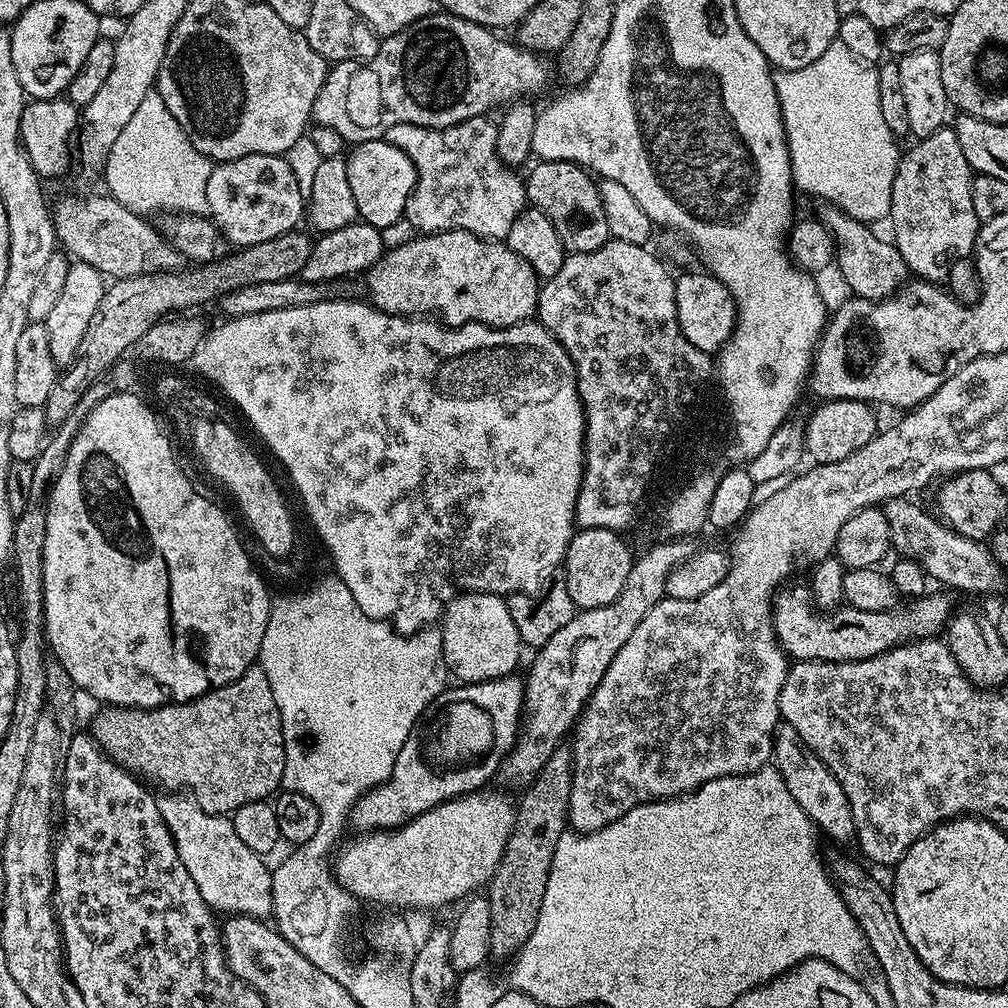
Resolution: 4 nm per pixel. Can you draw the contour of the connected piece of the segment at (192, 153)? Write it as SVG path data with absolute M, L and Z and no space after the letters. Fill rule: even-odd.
M153 90L142 98L134 118L126 122L118 142L108 155L102 169L108 183L107 195L113 196L122 206L132 212L176 212L189 216L202 216L208 211L206 202L206 182L210 178L214 164L186 138L182 126L174 122L174 114L166 110L159 94Z

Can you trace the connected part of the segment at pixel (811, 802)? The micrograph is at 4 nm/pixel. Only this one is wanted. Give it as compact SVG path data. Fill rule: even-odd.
M783 722L777 724L776 735L772 737L772 760L786 782L786 790L790 790L794 802L802 806L802 810L811 818L813 824L818 826L819 831L823 835L825 832L832 840L841 840L842 843L851 845L856 838L856 827L846 790L842 790L838 778L830 774L818 754L814 754L814 750L810 750L810 746L802 742L794 726Z

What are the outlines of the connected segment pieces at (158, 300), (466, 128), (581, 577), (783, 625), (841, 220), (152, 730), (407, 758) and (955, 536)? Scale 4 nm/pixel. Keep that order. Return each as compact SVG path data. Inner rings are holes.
M293 230L278 238L252 244L249 248L240 248L218 262L194 266L190 271L156 272L154 275L131 276L109 283L90 318L90 326L86 326L86 335L78 345L74 362L57 375L54 390L50 390L50 398L44 404L44 417L49 425L66 422L66 418L70 418L70 410L78 406L82 394L86 394L86 390L90 390L90 386L94 386L104 372L109 372L132 349L134 342L146 334L146 330L164 317L177 313L174 311L208 304L211 300L212 303L219 301L220 297L242 286L299 277L302 266L306 266L306 258L310 258L314 243L313 237L300 231Z
M487 115L475 116L449 128L427 128L413 124L390 126L386 139L398 146L410 162L414 162L416 185L408 199L406 219L417 233L464 230L484 240L507 241L514 218L518 218L526 206L526 184L512 173L515 171L509 165L500 161L500 155L496 153L497 125L493 121L491 124L488 119Z
M580 528L573 535L564 555L562 571L570 598L577 609L606 606L614 602L618 594L622 594L622 586L626 586L626 574L630 574L634 559L634 552L628 549L624 538L621 533L605 528Z
M807 587L787 588L774 601L772 624L776 627L776 636L784 651L796 662L841 664L874 658L883 652L899 648L901 644L927 640L943 633L954 612L951 598L943 596L948 595L943 591L915 597L911 602L905 603L908 604L905 608L897 606L889 612L841 606L827 613L812 603L812 593Z
M825 207L822 223L832 234L834 241L834 264L840 267L840 276L848 283L852 296L867 300L884 300L909 279L910 273L902 254L891 239L883 240L871 232L869 225L855 220L841 208Z
M258 666L248 668L238 679L229 684L223 684L221 688L213 688L205 696L198 696L187 704L163 704L160 708L121 708L119 706L104 706L101 712L92 720L90 735L99 744L103 752L122 768L145 781L153 780L161 784L164 790L172 794L187 794L199 804L201 810L215 816L223 816L236 812L242 806L246 806L255 800L267 801L268 795L275 793L284 782L284 735L282 734L282 718L278 714L278 706L274 702L274 690L270 690L270 681L266 674Z
M519 675L499 676L497 680L484 680L481 684L461 683L460 688L455 686L449 687L437 700L428 707L420 715L420 720L414 726L414 730L410 730L410 738L406 738L406 742L402 746L402 750L398 750L398 758L394 762L394 770L390 774L390 778L386 783L379 784L376 788L371 788L369 792L365 792L361 796L359 802L352 807L352 815L350 817L351 827L360 829L356 830L387 830L389 828L399 828L402 824L409 824L414 818L418 818L422 814L426 814L426 810L430 810L434 806L438 806L442 802L454 799L455 796L465 796L467 792L478 792L485 787L484 784L491 776L495 777L500 770L500 763L504 761L513 746L516 745L516 737L522 731L522 717L524 715L524 680Z
M901 498L898 500L886 500L882 507L886 514L886 522L890 526L890 534L892 535L892 548L900 551L901 557L909 560L916 560L927 570L929 577L933 581L936 580L945 589L957 588L960 592L1000 592L1004 588L1005 569L1001 568L997 560L992 559L992 553L981 541L971 540L962 534L958 534L953 528L949 528L943 520L935 515L928 516L928 512L924 508L919 508L915 504L915 499Z

